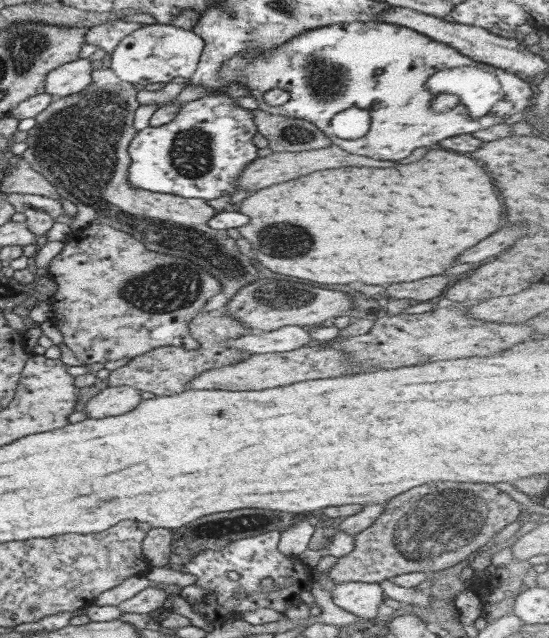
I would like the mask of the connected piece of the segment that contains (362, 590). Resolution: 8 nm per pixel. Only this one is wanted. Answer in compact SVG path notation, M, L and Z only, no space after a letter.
M349 582L334 585L330 591L331 601L343 611L353 613L361 620L373 619L384 595L376 583Z

